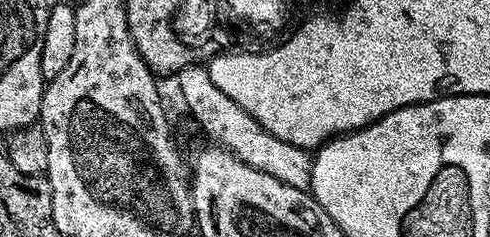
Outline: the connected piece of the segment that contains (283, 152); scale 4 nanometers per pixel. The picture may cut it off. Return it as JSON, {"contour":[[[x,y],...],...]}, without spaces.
{"contour":[[[205,65],[185,66],[176,75],[176,82],[191,116],[202,125],[203,132],[210,137],[207,139],[213,140],[222,149],[244,160],[244,164],[260,172],[268,172],[268,176],[276,176],[276,180],[292,188],[306,190],[309,187],[311,155],[299,146],[293,146],[272,136],[259,122],[252,120],[252,116],[248,116],[248,112],[244,112],[244,108],[240,108],[236,100],[228,100],[228,96],[224,96],[224,92],[220,92],[220,88],[212,84],[212,76],[208,76]]]}

